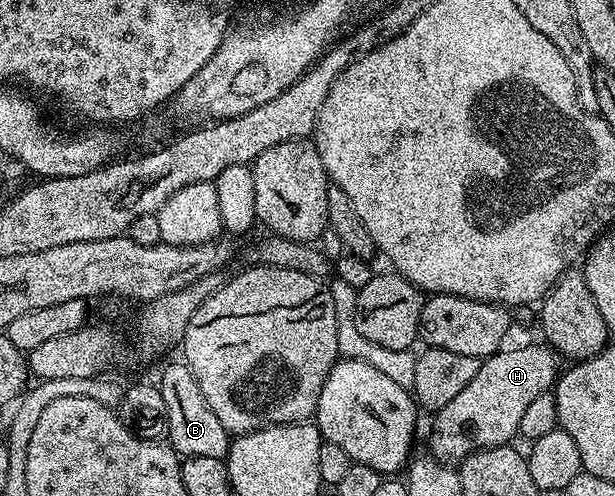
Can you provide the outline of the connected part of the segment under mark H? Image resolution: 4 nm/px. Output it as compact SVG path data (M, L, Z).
M546 343L523 344L520 348L504 347L480 363L473 382L434 413L431 424L431 452L436 461L448 466L458 465L481 448L502 448L519 436L521 417L529 402L540 394L552 391L560 375L560 357Z

